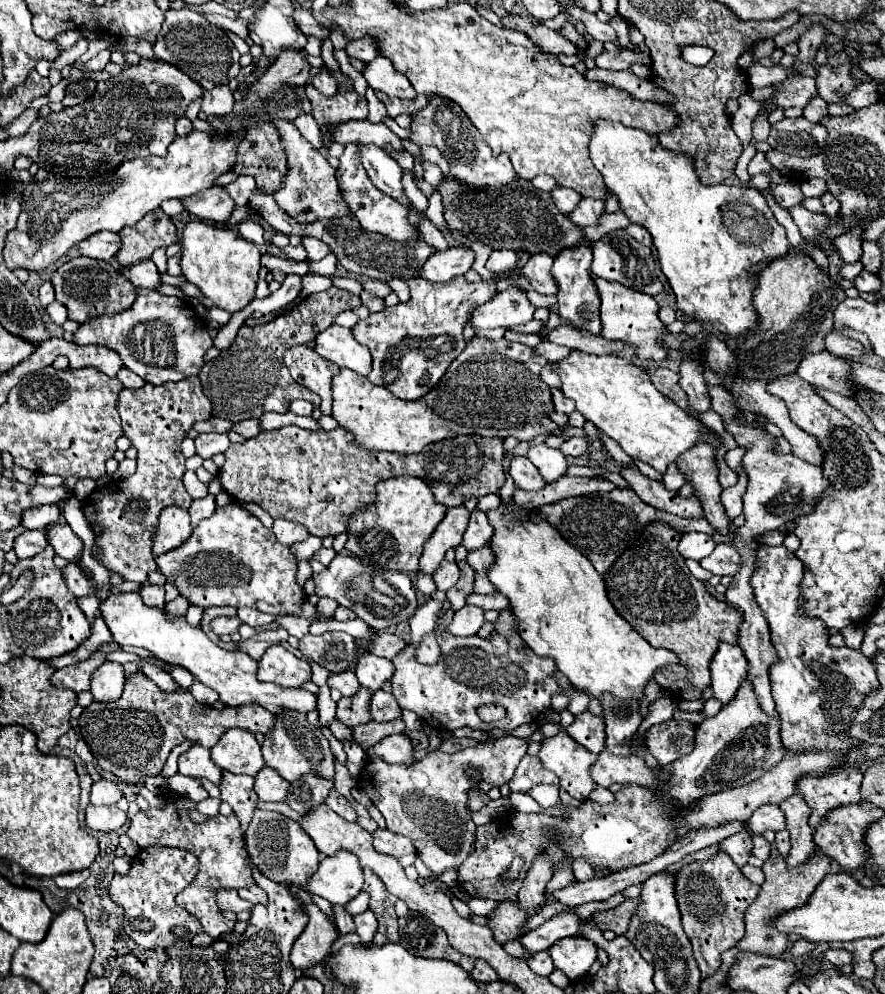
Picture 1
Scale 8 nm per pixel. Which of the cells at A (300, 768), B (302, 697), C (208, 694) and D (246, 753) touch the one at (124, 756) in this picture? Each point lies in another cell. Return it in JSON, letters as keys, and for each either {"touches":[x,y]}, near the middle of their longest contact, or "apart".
{"A":{"touches":[273,725]},"B":{"touches":[252,704]},"C":{"touches":[196,699]},"D":{"touches":[230,729]}}

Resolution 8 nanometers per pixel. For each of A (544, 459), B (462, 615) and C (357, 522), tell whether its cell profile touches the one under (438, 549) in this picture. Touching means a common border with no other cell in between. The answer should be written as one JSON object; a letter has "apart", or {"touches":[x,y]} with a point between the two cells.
{"A":"apart","B":"apart","C":{"touches":[429,538]}}

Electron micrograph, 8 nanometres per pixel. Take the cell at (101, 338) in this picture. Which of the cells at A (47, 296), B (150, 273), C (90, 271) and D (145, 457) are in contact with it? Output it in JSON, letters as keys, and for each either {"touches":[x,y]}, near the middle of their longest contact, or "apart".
{"A":"apart","B":{"touches":[147,289]},"C":{"touches":[114,313]},"D":{"touches":[171,381]}}

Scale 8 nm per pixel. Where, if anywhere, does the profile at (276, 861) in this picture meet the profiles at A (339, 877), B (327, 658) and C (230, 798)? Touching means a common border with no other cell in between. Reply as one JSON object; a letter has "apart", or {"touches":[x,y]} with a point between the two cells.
{"A":{"touches":[313,872]},"B":"apart","C":{"touches":[248,823]}}

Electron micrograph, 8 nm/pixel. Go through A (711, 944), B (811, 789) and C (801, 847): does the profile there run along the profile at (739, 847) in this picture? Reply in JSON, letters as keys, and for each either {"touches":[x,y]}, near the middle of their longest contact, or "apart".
{"A":{"touches":[730,858]},"B":"apart","C":"apart"}

